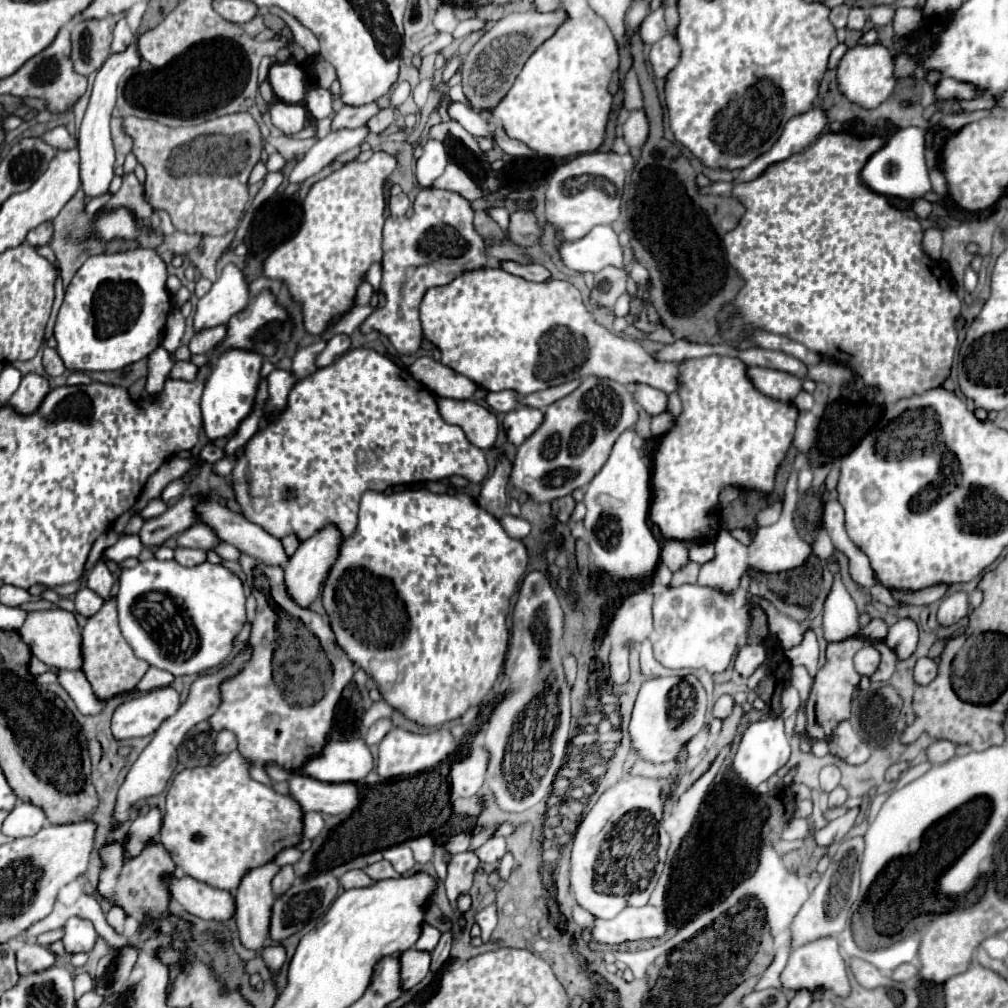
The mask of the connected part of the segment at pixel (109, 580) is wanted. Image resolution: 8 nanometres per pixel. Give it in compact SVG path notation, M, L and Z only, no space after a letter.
M97 563L97 565L89 571L89 575L87 575L87 587L89 587L91 591L95 591L97 595L101 595L103 599L107 599L113 583L115 583L115 579L113 579L113 575L111 575L111 571L107 569L105 563Z

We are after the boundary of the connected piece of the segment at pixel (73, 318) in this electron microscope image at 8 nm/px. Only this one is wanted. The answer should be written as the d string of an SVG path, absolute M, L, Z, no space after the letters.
M139 247L133 251L113 255L89 257L75 273L71 285L67 287L55 323L57 353L61 355L65 367L69 371L117 371L151 355L161 343L165 319L171 309L165 279L167 279L165 263L153 249Z

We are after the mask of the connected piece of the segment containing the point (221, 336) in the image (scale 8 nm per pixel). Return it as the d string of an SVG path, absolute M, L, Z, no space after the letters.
M219 325L219 327L213 327L213 329L205 329L201 333L195 333L191 343L189 343L189 349L193 355L207 355L211 351L215 351L227 337L227 327L225 325Z

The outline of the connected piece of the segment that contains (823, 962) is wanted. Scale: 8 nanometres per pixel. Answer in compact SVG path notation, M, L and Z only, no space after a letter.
M827 937L827 939L817 939L813 943L807 943L799 949L795 949L789 957L789 963L785 967L785 971L781 973L781 985L785 989L793 989L793 991L817 991L823 989L825 993L831 993L835 997L849 997L851 985L847 979L847 963L843 959L843 955L839 953L839 945L835 939Z

